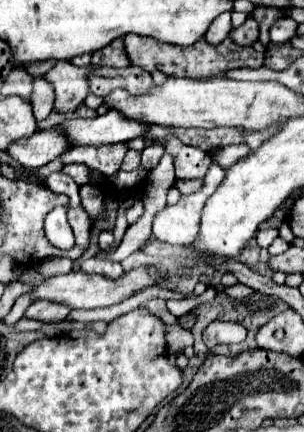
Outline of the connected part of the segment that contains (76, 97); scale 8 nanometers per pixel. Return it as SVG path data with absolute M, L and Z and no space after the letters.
M56 61L56 65L44 75L44 79L54 87L56 93L56 113L76 111L84 103L88 95L86 75L88 67L74 67L70 61Z

